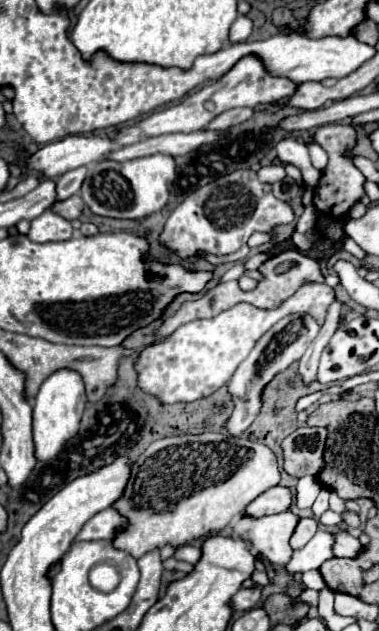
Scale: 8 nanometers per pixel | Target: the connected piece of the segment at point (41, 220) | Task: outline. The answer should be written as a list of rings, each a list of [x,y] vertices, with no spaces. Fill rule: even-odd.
[[[47,209],[39,217],[35,217],[31,221],[31,229],[27,233],[27,237],[35,243],[65,241],[65,239],[71,239],[71,235],[73,235],[71,223],[67,219],[63,219],[61,215],[53,213],[51,209]]]

